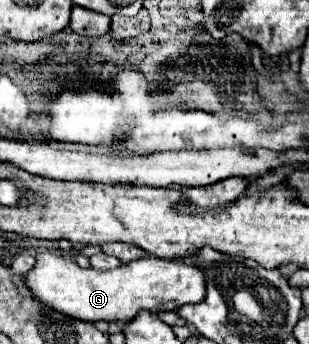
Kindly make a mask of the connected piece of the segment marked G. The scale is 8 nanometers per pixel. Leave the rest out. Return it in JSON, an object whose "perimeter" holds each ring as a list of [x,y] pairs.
{"perimeter":[[[43,251],[35,257],[33,269],[27,271],[25,283],[35,301],[71,319],[83,319],[87,323],[131,321],[141,311],[175,311],[179,305],[199,303],[199,299],[203,301],[205,295],[203,271],[185,261],[157,257],[141,257],[137,261],[123,263],[119,269],[97,271],[93,267],[81,269],[73,259],[61,257],[53,251]]]}

